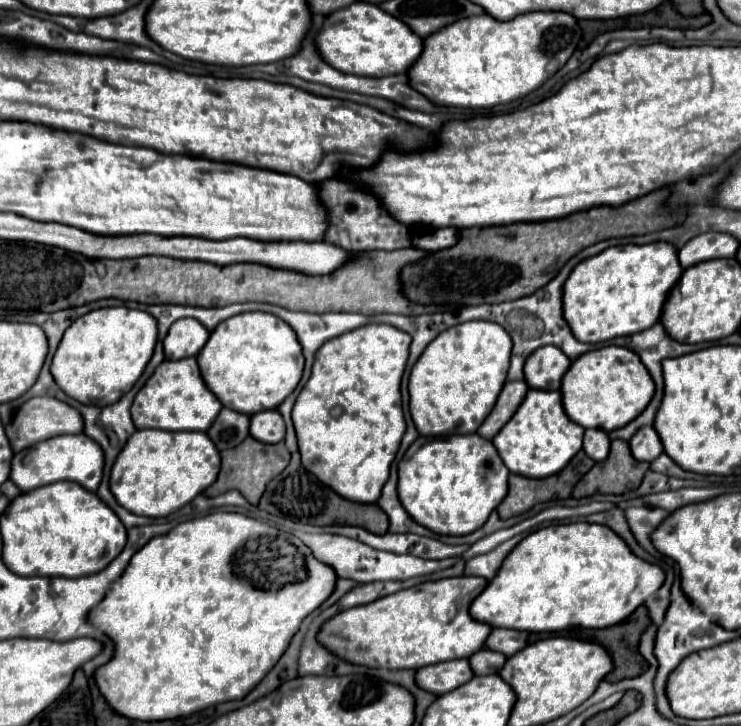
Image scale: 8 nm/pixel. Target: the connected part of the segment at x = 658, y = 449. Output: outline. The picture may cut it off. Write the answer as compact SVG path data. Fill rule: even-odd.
M641 427L629 441L631 453L637 461L653 461L663 453L661 439L653 427Z

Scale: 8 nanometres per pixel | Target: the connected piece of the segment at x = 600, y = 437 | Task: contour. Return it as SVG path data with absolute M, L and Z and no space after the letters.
M587 429L585 431L583 451L593 461L605 461L607 455L609 455L609 445L611 445L611 439L605 431L601 431L601 429Z

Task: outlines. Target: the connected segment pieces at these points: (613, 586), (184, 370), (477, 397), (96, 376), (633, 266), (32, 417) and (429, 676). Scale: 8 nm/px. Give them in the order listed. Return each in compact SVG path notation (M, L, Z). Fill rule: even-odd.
M595 523L549 525L527 535L497 573L473 601L471 617L493 628L531 633L617 625L665 583L665 573L659 565L643 561L613 529Z
M195 357L169 361L165 359L143 389L135 395L131 417L137 429L163 429L163 431L207 431L221 411L219 399L207 389Z
M469 321L441 333L427 345L409 377L409 411L421 435L475 433L491 413L509 369L511 337L493 321Z
M127 307L95 309L65 331L51 363L51 375L75 401L105 407L131 391L149 363L155 343L157 321L153 315Z
M657 241L649 245L609 247L599 255L583 259L567 277L563 285L563 317L571 327L575 339L583 343L603 343L621 335L649 329L659 321L667 293L677 283L681 273L683 269L681 265L677 265L677 249L673 249L673 245L665 241Z
M31 397L19 407L19 411L11 419L11 423L5 427L5 431L13 445L13 451L19 453L49 437L57 437L57 435L65 435L65 433L71 433L71 435L83 433L83 417L81 417L81 413L77 413L77 409L69 407L67 403L63 403L55 397Z
M453 659L417 669L417 685L429 693L443 695L475 677L467 659Z

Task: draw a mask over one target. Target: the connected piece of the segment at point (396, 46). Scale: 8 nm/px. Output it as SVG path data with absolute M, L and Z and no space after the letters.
M359 1L357 5L339 9L325 19L321 33L317 35L317 47L321 49L321 57L343 73L385 77L407 73L423 53L423 39L417 37L409 25L385 13L379 5Z

